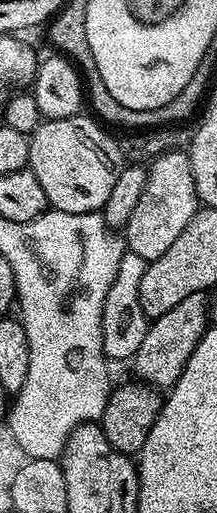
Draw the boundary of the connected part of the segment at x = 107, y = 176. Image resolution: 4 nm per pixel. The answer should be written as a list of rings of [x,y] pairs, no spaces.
[[[89,114],[42,119],[31,133],[28,168],[35,178],[39,178],[39,186],[43,186],[43,194],[47,194],[50,209],[67,214],[101,212],[104,209],[123,167],[121,145],[108,134]]]

